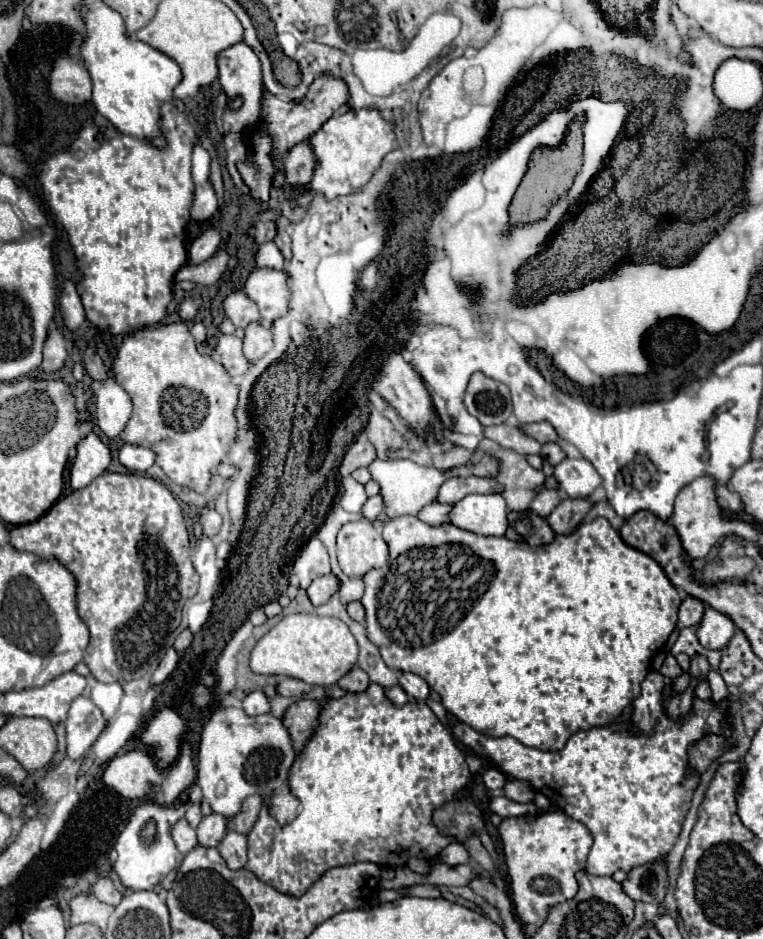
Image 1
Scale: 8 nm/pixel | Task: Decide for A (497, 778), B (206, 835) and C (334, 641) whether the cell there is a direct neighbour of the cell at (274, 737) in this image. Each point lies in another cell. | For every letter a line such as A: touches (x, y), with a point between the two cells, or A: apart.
A: apart
B: touches (220, 814)
C: apart

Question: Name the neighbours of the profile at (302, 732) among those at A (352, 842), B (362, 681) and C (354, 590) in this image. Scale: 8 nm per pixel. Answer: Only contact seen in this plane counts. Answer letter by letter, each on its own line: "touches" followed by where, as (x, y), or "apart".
A: touches (315, 728)
B: apart
C: apart

